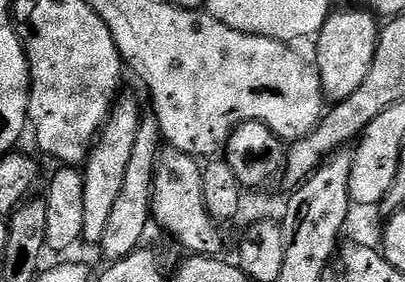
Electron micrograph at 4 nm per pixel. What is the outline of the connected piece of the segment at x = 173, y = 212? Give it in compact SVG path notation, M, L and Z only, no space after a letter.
M168 147L163 150L152 184L151 216L189 254L198 257L219 257L225 251L221 226L210 215L202 195L201 162L187 153Z

